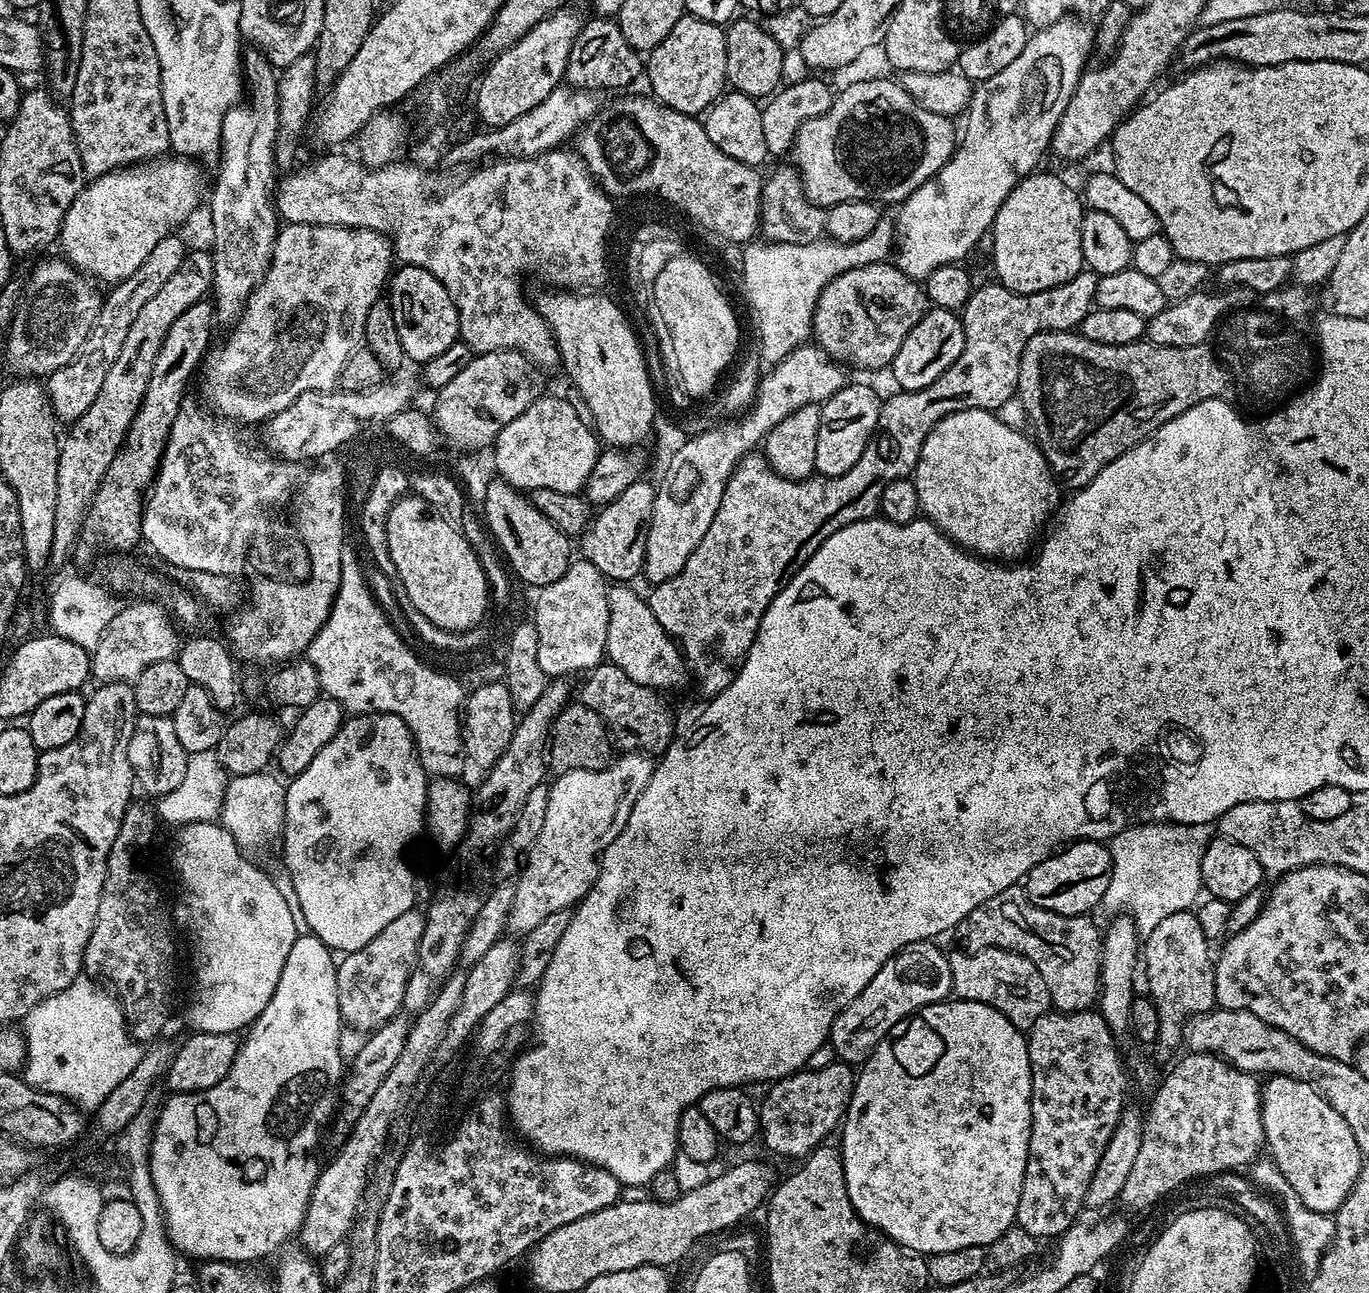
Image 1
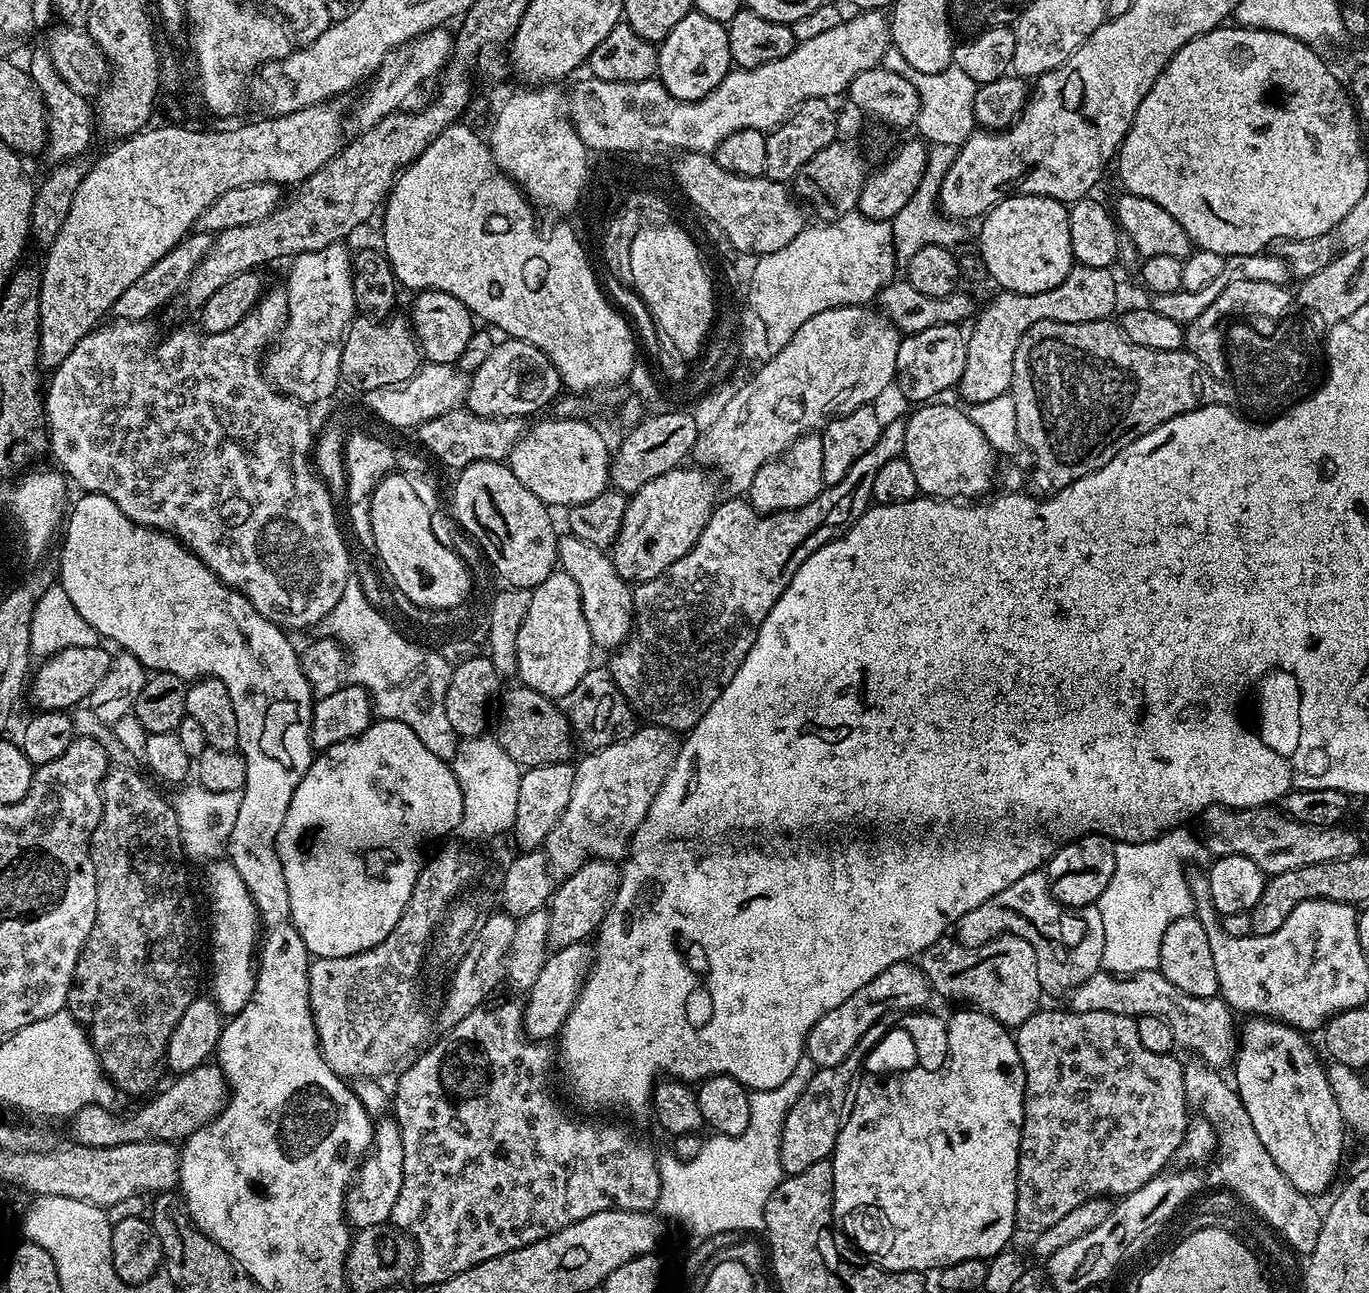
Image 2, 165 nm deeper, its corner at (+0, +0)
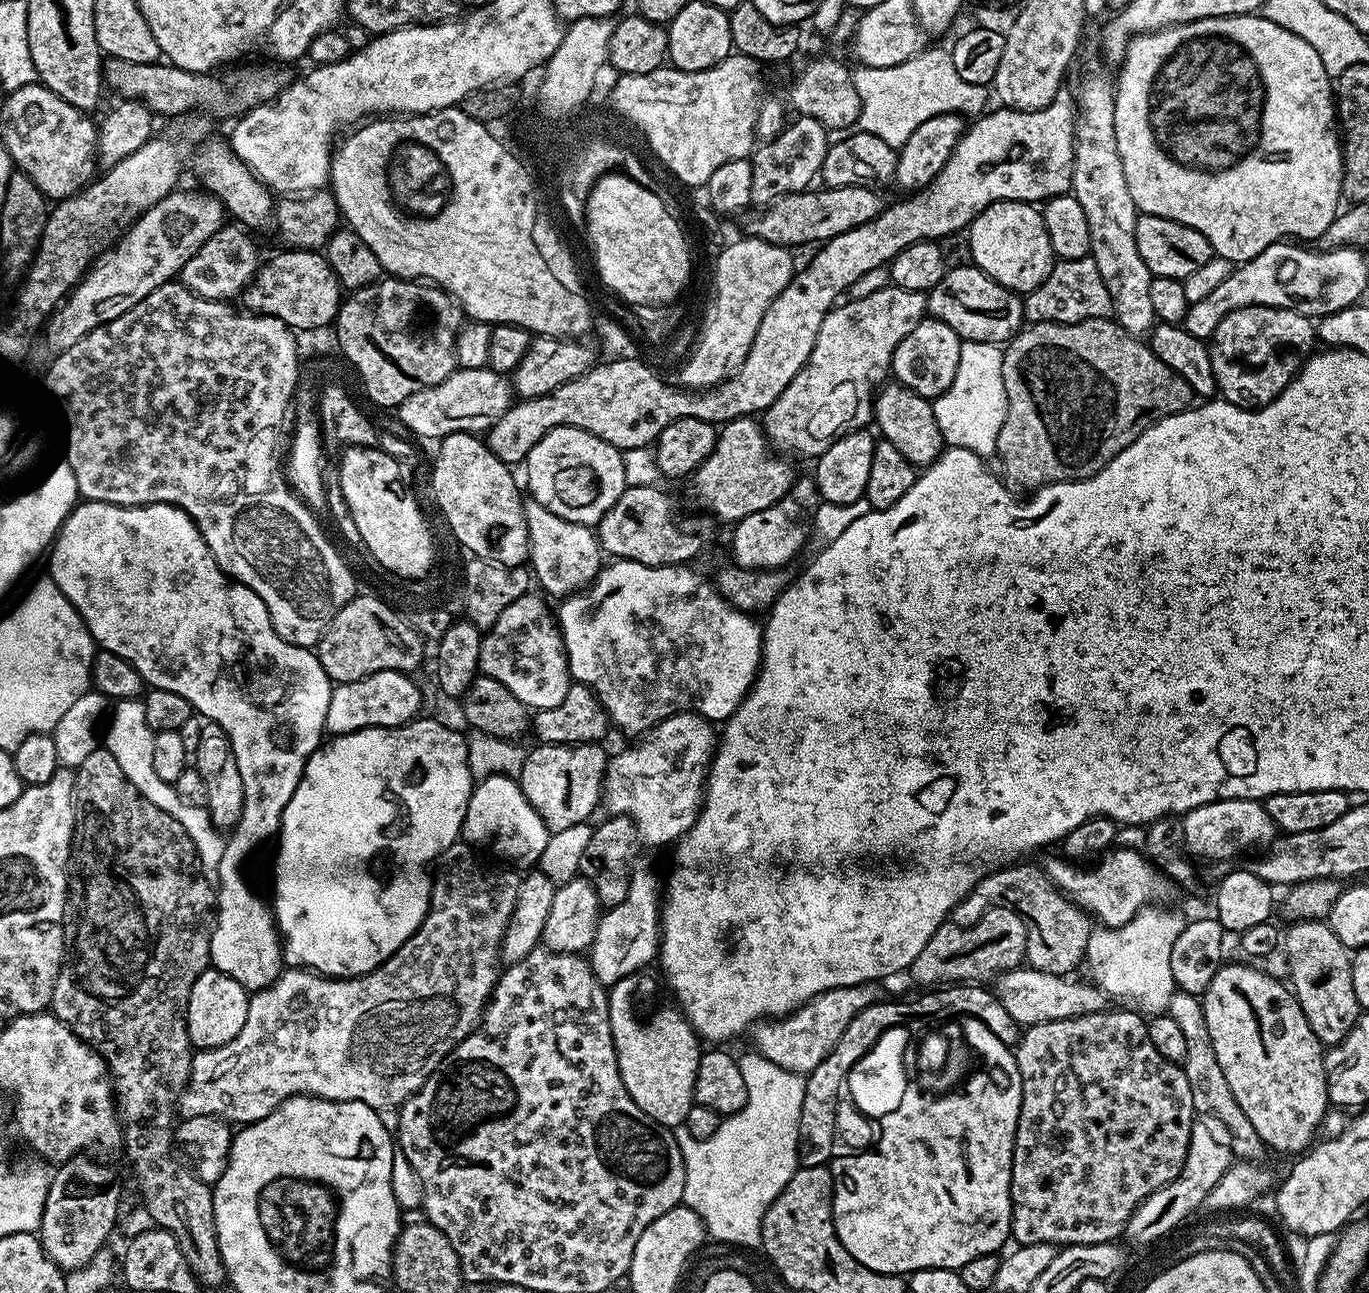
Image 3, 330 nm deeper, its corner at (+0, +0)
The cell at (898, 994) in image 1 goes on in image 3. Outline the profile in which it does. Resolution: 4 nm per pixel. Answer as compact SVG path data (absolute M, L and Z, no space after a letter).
M876 982L855 984L849 988L835 988L829 992L823 992L815 996L813 1000L807 1000L801 1008L789 1012L783 1018L765 1018L752 1025L750 1037L754 1043L755 1051L765 1056L770 1062L774 1062L782 1070L797 1074L807 1074L834 1050L838 1038L842 1038L842 1030L850 1026L854 1014L866 1010L866 1006L881 1003L881 985Z

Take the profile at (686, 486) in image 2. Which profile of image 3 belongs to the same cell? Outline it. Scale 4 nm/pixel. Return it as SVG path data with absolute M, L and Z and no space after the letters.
M740 416L736 420L730 420L719 429L712 453L696 468L694 473L696 496L700 499L702 507L709 508L713 512L711 515L717 521L720 519L735 522L758 510L766 510L766 506L774 506L783 498L798 479L798 473L784 460L787 459L770 447L768 437L764 435L764 429L759 419L751 416Z

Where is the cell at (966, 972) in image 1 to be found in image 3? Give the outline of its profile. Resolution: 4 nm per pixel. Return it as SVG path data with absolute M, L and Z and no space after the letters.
M991 908L974 926L958 926L951 922L940 925L914 958L910 975L920 986L947 986L957 982L984 982L987 976L1009 972L1026 960L1026 926L1022 918L1009 908Z

